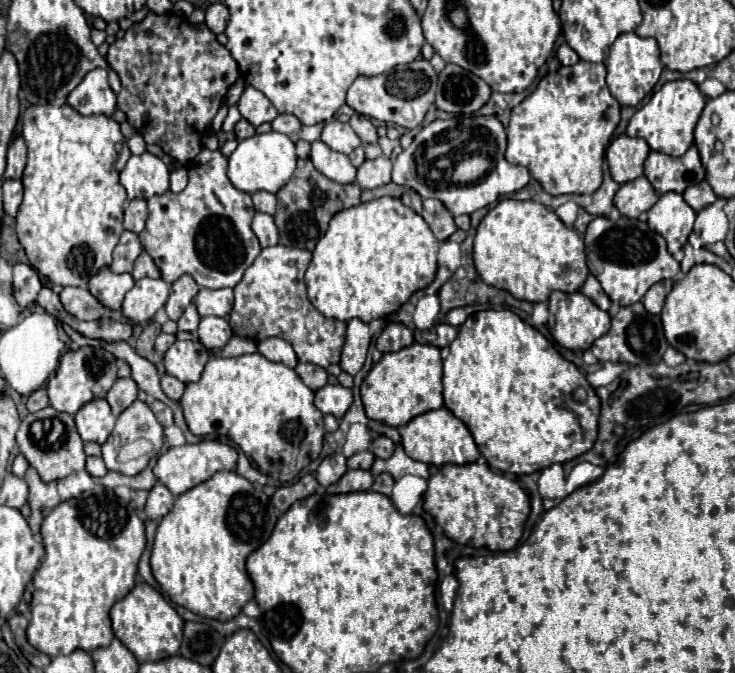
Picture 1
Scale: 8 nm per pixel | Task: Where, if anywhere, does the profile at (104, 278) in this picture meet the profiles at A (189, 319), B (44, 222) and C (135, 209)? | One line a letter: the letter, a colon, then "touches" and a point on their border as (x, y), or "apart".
A: apart
B: touches (96, 274)
C: apart

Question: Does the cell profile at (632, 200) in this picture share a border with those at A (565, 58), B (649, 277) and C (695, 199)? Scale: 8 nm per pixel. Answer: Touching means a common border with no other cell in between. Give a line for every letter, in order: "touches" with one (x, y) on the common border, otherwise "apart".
A: apart
B: touches (632, 218)
C: apart

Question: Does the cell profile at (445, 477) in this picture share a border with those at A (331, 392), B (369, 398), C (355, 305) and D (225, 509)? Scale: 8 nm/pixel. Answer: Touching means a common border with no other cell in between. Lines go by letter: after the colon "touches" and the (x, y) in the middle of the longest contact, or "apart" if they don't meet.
A: apart
B: apart
C: apart
D: apart

